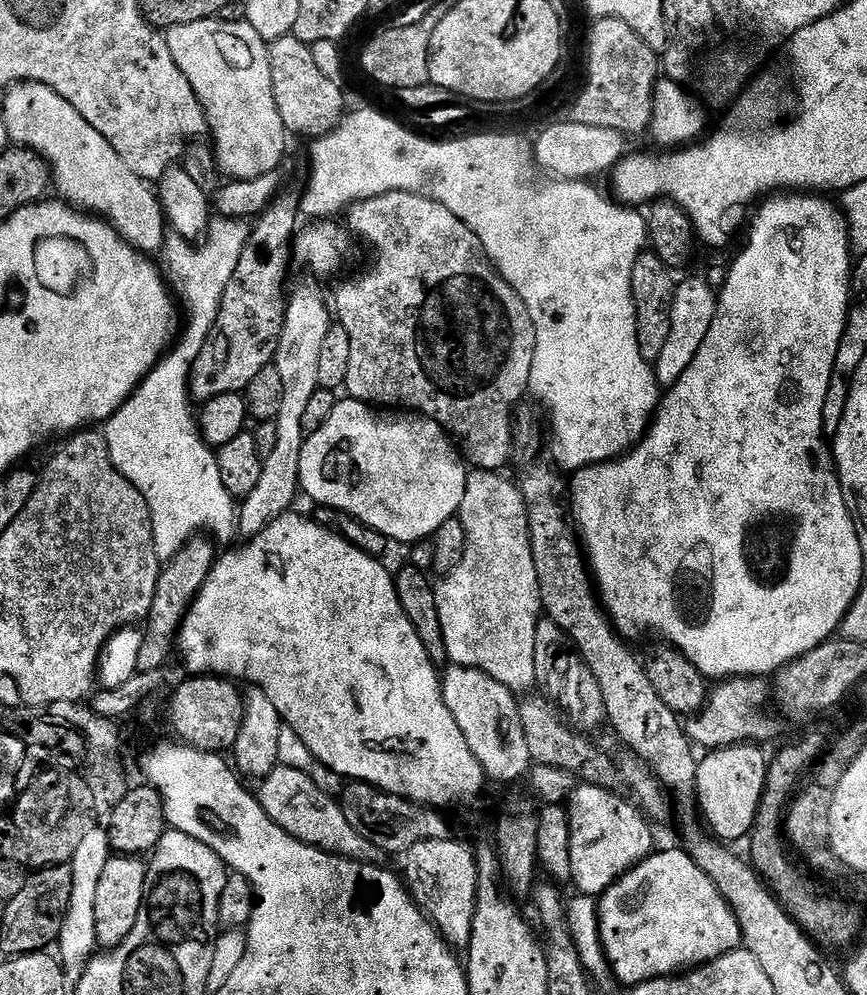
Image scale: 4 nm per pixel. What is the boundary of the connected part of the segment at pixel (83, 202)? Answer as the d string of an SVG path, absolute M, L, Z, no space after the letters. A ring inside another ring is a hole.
M25 80L13 84L4 96L2 123L13 145L29 148L50 169L50 180L55 195L73 208L95 214L111 224L112 229L126 243L141 254L156 254L164 246L166 221L164 211L149 181L138 178L114 154L114 148L90 122L70 106L64 98L45 84Z

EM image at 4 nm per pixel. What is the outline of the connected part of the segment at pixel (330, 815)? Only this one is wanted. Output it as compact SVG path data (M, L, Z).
M277 766L259 784L258 799L262 810L266 810L286 834L324 852L333 852L348 860L360 860L363 864L380 864L385 859L386 853L381 848L374 846L374 842L366 842L366 838L350 826L339 799L333 793L322 791L302 770Z

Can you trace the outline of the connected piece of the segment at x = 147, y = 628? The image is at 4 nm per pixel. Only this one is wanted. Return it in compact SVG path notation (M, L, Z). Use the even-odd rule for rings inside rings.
M193 538L174 554L161 567L158 578L158 590L154 590L154 602L150 606L150 614L142 631L142 647L138 649L138 672L149 672L150 670L161 670L178 648L178 637L180 627L184 621L184 616L188 612L188 607L196 600L196 595L200 592L210 574L214 563L214 552L208 549L208 544L204 538Z

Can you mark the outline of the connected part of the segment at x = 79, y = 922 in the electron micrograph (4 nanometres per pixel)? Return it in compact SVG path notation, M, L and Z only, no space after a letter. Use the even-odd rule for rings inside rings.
M89 827L82 834L82 842L78 850L74 850L72 865L72 885L70 886L70 906L66 910L66 922L62 922L62 930L58 941L58 959L63 967L64 975L78 978L86 970L88 961L97 955L98 945L94 934L94 901L98 891L98 881L102 879L102 869L111 860L114 853L108 841L107 827Z

